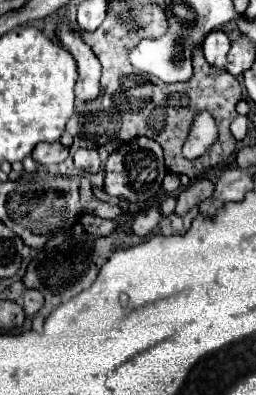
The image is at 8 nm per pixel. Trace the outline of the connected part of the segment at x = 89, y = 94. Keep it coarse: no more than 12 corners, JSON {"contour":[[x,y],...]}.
{"contour":[[60,26],[60,44],[78,62],[76,98],[96,100],[100,94],[100,62]]}

